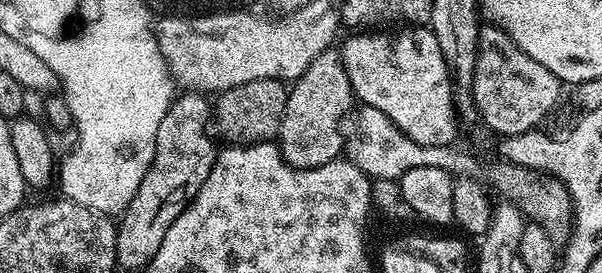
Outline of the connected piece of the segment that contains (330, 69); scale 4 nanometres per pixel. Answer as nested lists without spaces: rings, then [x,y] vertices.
[[[328,50],[322,52],[301,74],[299,79],[290,85],[287,101],[285,102],[285,114],[281,118],[281,130],[277,137],[277,143],[281,154],[287,164],[294,168],[316,168],[325,166],[325,162],[340,159],[343,152],[343,130],[342,123],[344,116],[351,111],[353,107],[353,93],[349,74],[346,73],[343,65],[343,57],[338,51]]]

